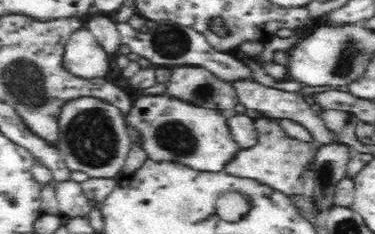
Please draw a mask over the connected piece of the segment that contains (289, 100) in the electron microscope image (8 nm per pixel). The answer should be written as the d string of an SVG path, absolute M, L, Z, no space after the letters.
M238 81L233 85L244 108L256 110L260 116L267 119L299 122L323 145L337 141L336 136L324 127L318 112L310 109L310 105L304 101L301 92L286 92L250 81Z

